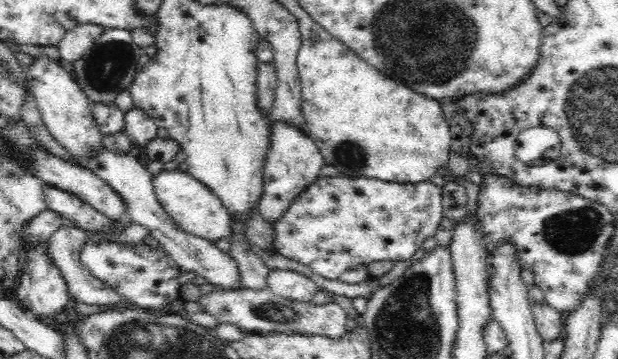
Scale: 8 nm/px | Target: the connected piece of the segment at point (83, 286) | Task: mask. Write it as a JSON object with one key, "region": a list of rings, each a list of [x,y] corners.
{"region":[[[129,217],[115,221],[112,227],[108,231],[95,231],[95,230],[82,230],[77,227],[68,226],[68,228],[60,228],[56,234],[52,235],[49,240],[49,256],[53,260],[53,263],[61,270],[62,276],[65,277],[69,294],[74,296],[78,302],[84,302],[84,304],[96,304],[96,306],[108,306],[122,303],[123,300],[119,300],[118,295],[114,293],[108,285],[98,280],[92,273],[88,272],[87,268],[82,264],[79,259],[79,254],[82,246],[86,243],[90,237],[99,233],[108,233],[112,236],[122,234],[127,228],[132,226],[133,220]]]}

